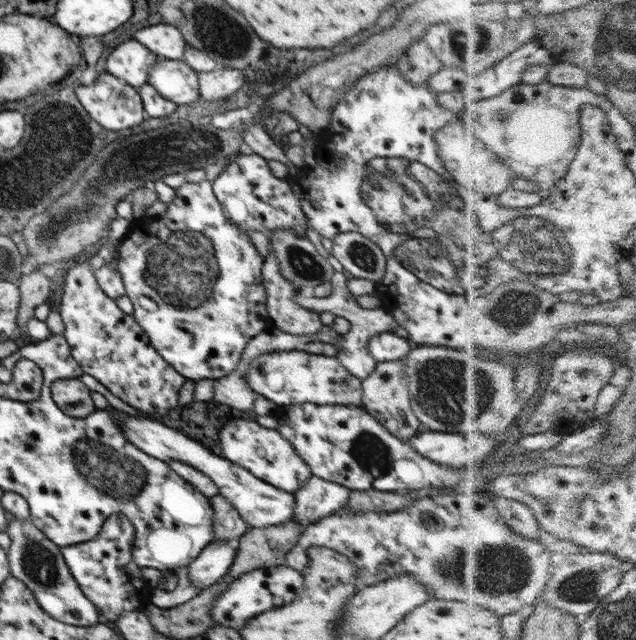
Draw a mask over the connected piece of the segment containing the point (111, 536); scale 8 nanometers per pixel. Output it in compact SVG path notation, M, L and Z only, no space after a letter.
M121 513L105 519L101 534L93 540L80 545L61 547L62 555L75 582L83 590L83 594L99 610L103 620L116 622L121 614L137 611L141 606L152 602L152 588L143 577L141 567L133 561L135 526Z

